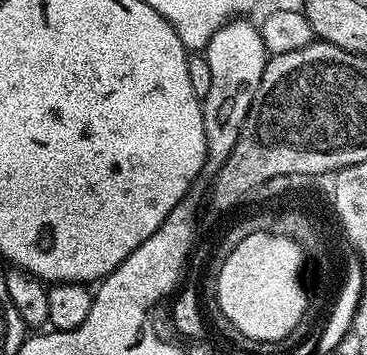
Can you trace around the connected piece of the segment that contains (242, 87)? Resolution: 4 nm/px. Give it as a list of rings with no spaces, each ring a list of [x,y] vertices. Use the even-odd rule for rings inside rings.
[[[246,18],[231,19],[219,28],[204,49],[212,75],[211,89],[202,98],[207,159],[215,164],[227,160],[235,146],[238,130],[251,108],[266,68],[268,53],[261,31]]]

